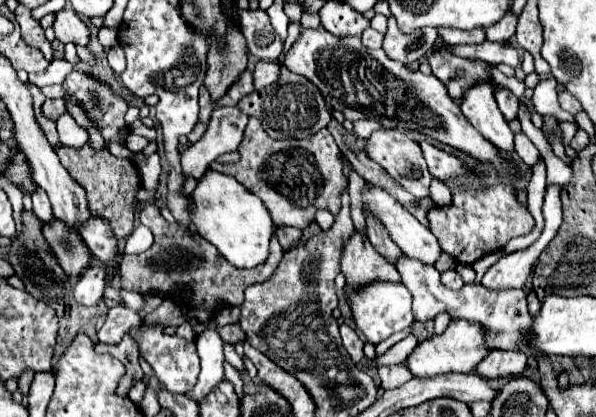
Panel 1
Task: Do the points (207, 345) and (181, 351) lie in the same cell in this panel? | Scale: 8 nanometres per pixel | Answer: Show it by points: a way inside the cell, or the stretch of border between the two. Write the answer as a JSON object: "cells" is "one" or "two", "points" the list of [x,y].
{"cells":"two","points":[[187,394],[196,385],[197,377],[201,370],[201,360],[198,356],[196,345],[194,344]]}

